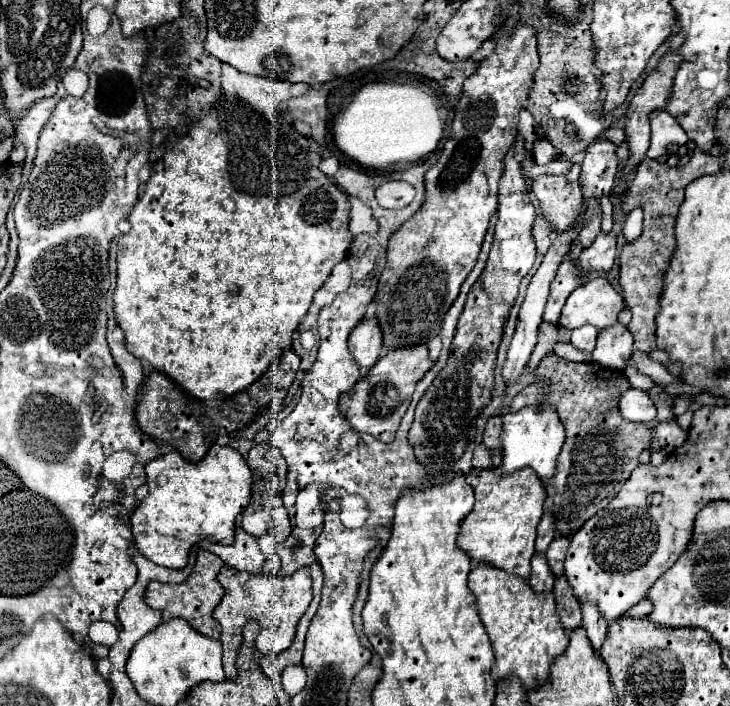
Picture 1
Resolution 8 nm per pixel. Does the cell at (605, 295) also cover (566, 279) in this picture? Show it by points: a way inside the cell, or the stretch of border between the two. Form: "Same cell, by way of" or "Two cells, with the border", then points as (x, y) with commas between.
Two cells, with the border (559, 326), (559, 318), (566, 299), (576, 287), (586, 283), (588, 277)

